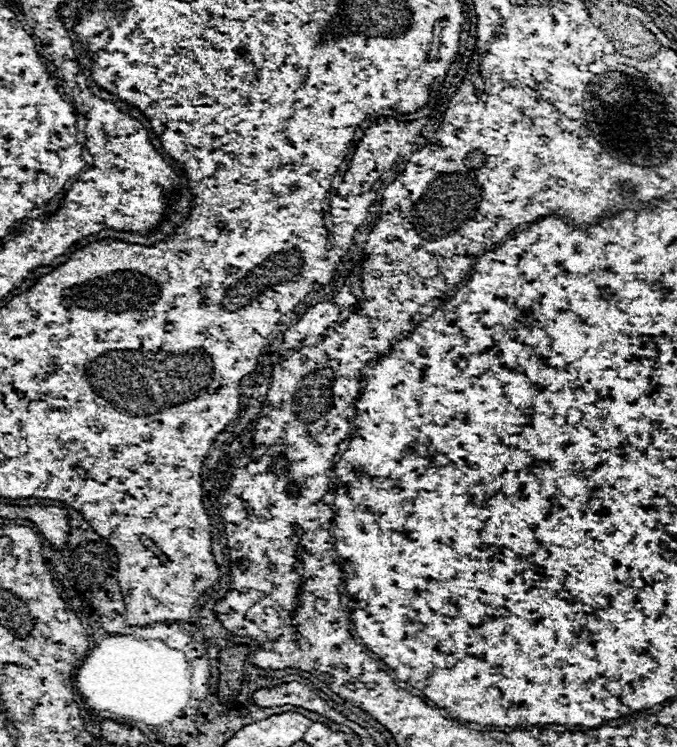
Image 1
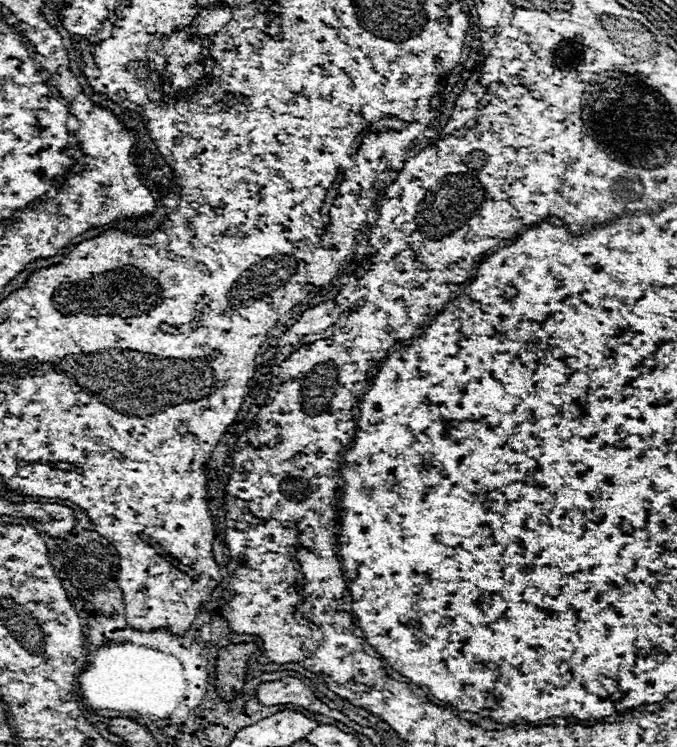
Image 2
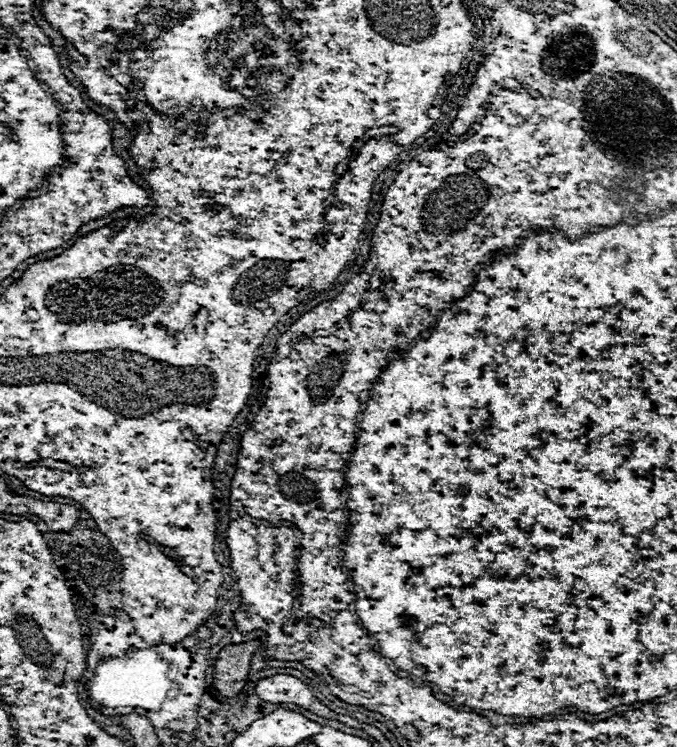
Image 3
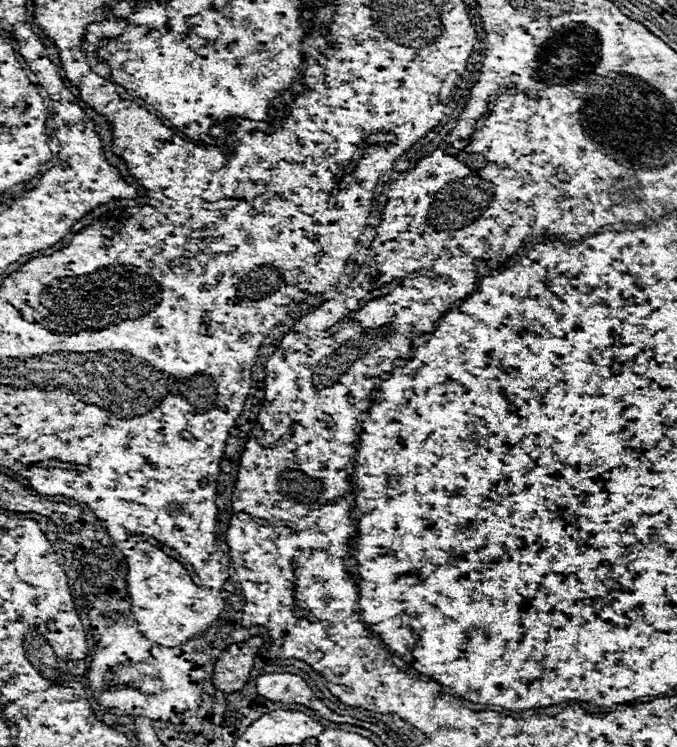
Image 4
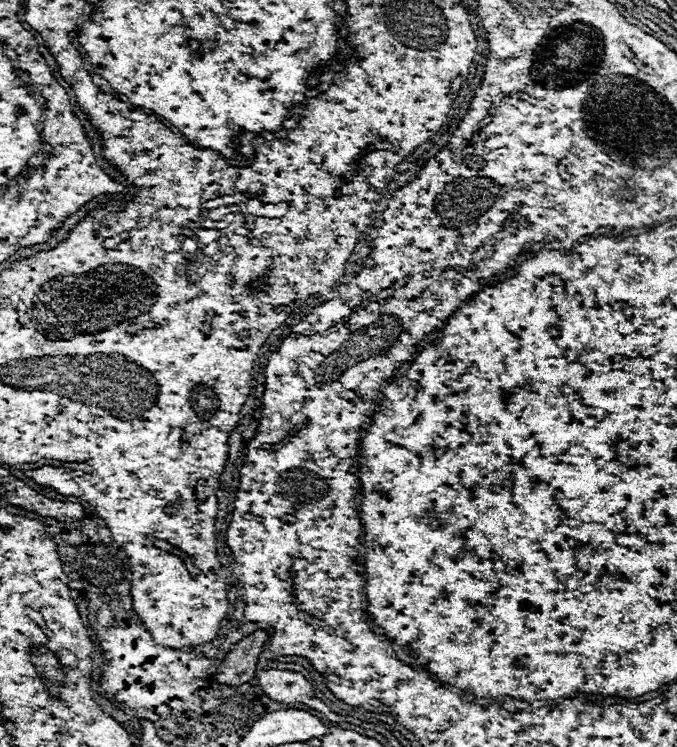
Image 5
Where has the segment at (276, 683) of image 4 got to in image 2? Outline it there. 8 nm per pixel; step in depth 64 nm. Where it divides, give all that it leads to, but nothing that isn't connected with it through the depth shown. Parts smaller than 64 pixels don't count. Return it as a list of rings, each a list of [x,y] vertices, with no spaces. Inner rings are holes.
[[[282,678],[274,682],[262,682],[256,688],[256,696],[264,706],[274,706],[274,704],[296,704],[302,706],[314,714],[322,714],[332,718],[332,710],[322,704],[312,690],[302,684],[298,678]]]

